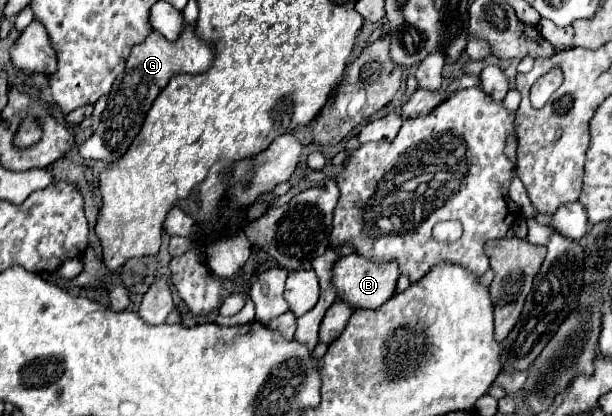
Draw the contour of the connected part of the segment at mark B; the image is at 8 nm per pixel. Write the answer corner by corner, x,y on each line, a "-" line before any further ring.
350,254
350,256
342,256
332,270
332,284
338,292
338,298
346,300
350,306
354,308
378,308
382,306
396,290
396,280
400,276
398,264
396,262
384,262
384,264
376,264
360,254

